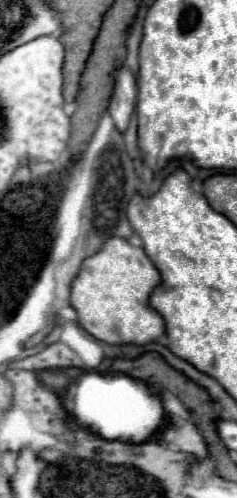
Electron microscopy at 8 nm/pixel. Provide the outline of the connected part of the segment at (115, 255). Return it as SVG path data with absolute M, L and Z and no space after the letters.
M110 237L102 247L82 261L80 271L72 279L70 303L78 315L78 323L96 339L106 343L146 345L164 335L162 319L150 311L150 291L160 283L158 269L150 263L142 247L132 247L122 237Z

